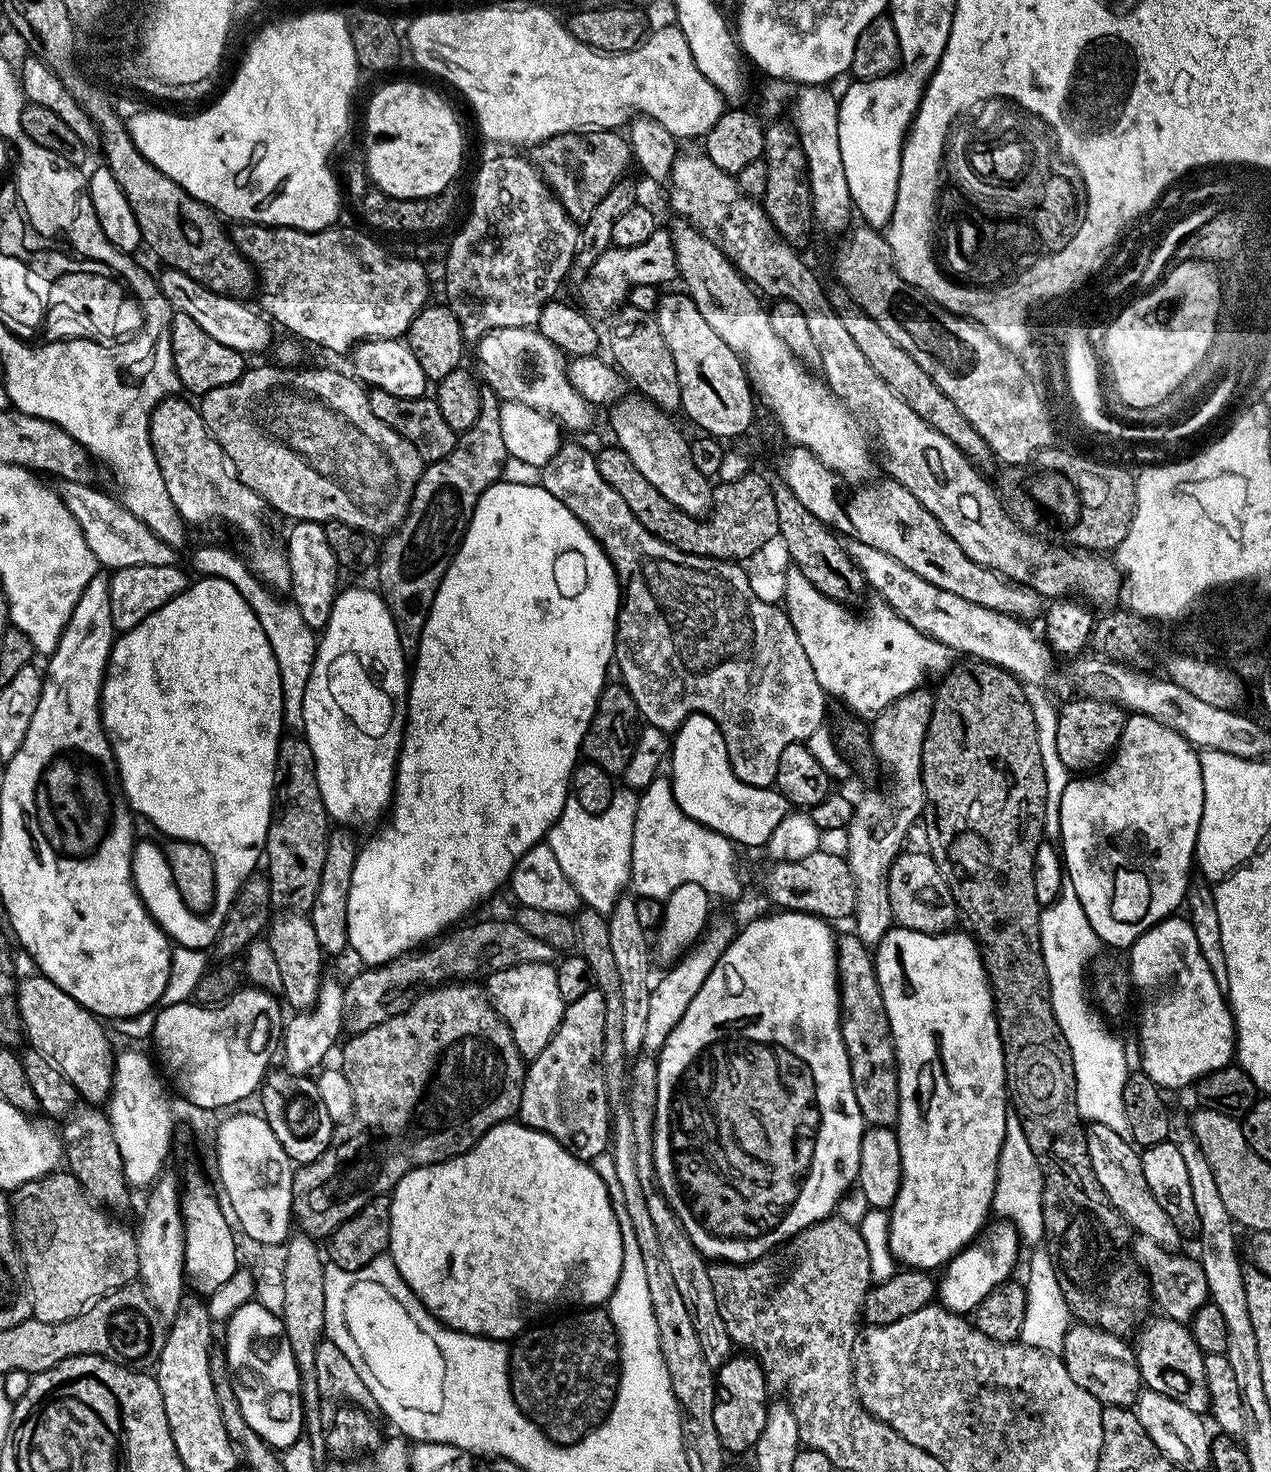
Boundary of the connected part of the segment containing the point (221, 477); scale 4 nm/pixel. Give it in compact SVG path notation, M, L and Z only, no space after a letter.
M173 394L165 396L164 399L156 403L156 408L150 418L150 442L156 455L158 466L162 470L162 478L166 482L166 494L170 494L170 502L176 508L176 513L185 525L192 524L212 524L215 520L221 520L224 524L229 524L232 528L244 532L248 539L247 563L252 571L276 594L287 593L290 589L290 566L283 547L280 548L272 541L270 533L264 529L264 512L266 505L260 495L250 486L246 486L234 475L226 463L224 451L220 444L213 438L212 433L204 424L200 416L199 407L188 400L179 400L179 395Z

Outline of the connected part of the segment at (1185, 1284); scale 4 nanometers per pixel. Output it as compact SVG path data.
M1137 1235L1130 1244L1130 1252L1137 1265L1145 1272L1146 1279L1149 1283L1149 1291L1151 1299L1156 1302L1158 1309L1168 1319L1178 1321L1180 1323L1189 1323L1195 1316L1198 1309L1209 1299L1208 1286L1206 1284L1205 1271L1202 1270L1199 1259L1186 1258L1180 1256L1181 1253L1174 1253L1167 1248L1160 1247L1156 1242L1146 1239L1144 1236Z

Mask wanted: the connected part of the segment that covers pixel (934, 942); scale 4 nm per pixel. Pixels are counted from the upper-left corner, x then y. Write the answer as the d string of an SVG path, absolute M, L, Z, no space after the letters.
M893 927L880 939L874 948L876 977L882 990L882 1002L886 1002L886 1018L890 1022L892 1041L896 1047L896 1069L898 1070L898 1118L894 1125L898 1150L900 1151L900 1185L898 1194L890 1205L890 1234L888 1245L897 1265L905 1269L935 1270L947 1265L949 1260L975 1241L985 1227L984 1219L990 1216L995 1180L998 1174L1000 1148L1006 1134L1006 1114L1010 1111L1008 1079L1004 1076L1004 1055L998 1034L996 1008L992 1004L992 987L988 985L988 975L984 969L984 957L979 944L967 931L915 932L909 928Z

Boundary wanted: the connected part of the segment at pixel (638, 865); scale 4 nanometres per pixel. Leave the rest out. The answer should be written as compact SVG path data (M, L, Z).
M657 776L641 793L631 840L631 887L638 896L667 899L681 884L702 886L710 896L736 900L742 894L735 845L694 822L677 804L671 781Z

